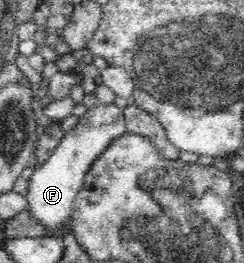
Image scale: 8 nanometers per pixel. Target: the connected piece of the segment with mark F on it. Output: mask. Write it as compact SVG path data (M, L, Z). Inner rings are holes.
M97 102L89 108L70 130L64 132L60 144L48 158L48 162L40 168L34 168L29 179L30 192L26 196L33 214L47 226L60 226L68 214L73 212L76 196L86 183L86 174L90 172L96 160L124 134L128 134L124 109L115 103Z

